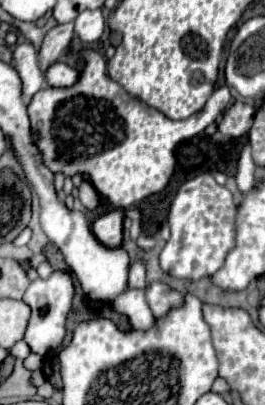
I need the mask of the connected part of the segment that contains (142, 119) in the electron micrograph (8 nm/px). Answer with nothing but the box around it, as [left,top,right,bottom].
[29,52,232,248]

